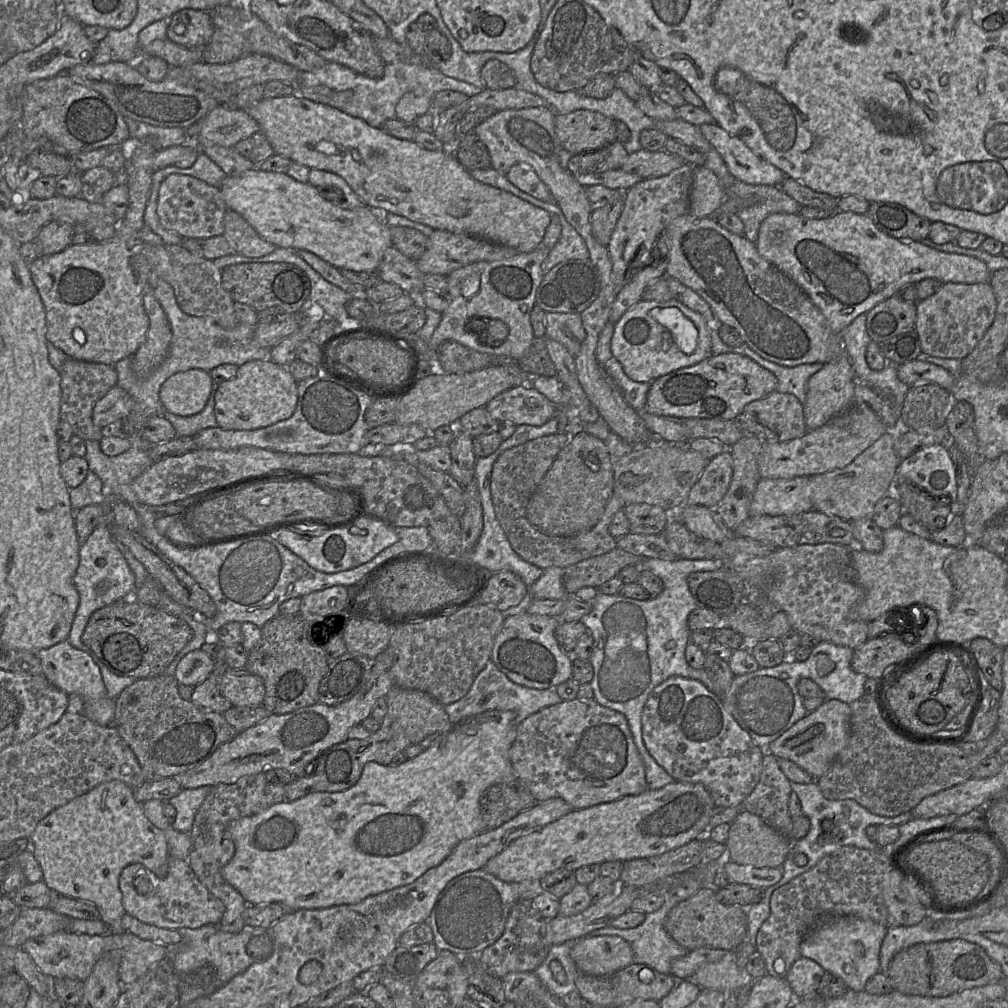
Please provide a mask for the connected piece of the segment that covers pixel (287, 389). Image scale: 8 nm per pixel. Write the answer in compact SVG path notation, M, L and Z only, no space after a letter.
M265 359L245 363L238 368L234 379L218 385L214 411L221 429L256 430L291 418L297 403L298 382L289 369Z

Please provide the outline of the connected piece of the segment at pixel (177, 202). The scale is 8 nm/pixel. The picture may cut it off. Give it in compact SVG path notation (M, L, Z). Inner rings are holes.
M172 174L165 178L159 188L157 215L168 231L183 238L207 239L223 235L224 214L227 206L220 190L191 176Z

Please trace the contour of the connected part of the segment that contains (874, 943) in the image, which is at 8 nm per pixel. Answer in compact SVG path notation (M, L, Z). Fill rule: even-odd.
M842 916L823 923L803 939L801 956L810 958L826 972L840 977L851 991L864 991L867 980L879 972L879 955L887 927L868 919Z

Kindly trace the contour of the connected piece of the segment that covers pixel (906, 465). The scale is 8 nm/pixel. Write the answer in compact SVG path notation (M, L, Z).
M944 444L927 446L903 459L896 481L908 481L934 498L948 496L956 511L956 467Z

